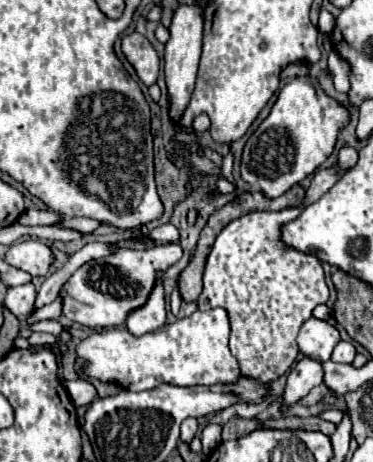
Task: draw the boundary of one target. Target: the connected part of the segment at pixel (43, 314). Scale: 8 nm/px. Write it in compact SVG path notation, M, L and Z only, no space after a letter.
M56 298L52 304L46 304L38 310L34 310L30 316L26 316L26 324L36 324L40 320L56 320L62 314L62 300Z

